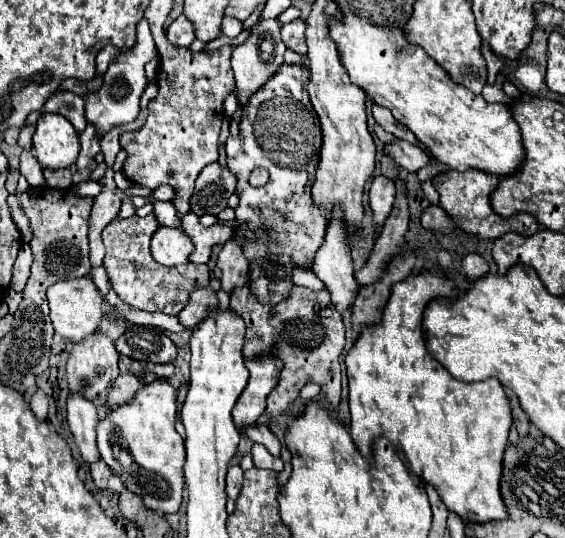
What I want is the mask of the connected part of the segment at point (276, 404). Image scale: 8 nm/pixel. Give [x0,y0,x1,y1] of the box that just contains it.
[231,286,345,416]

